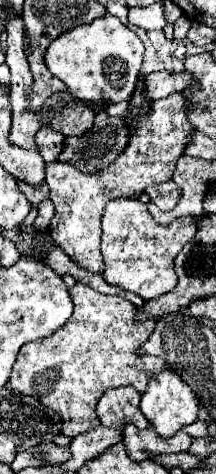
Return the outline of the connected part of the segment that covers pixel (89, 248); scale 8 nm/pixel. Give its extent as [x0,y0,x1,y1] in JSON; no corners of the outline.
[46,94,192,272]

